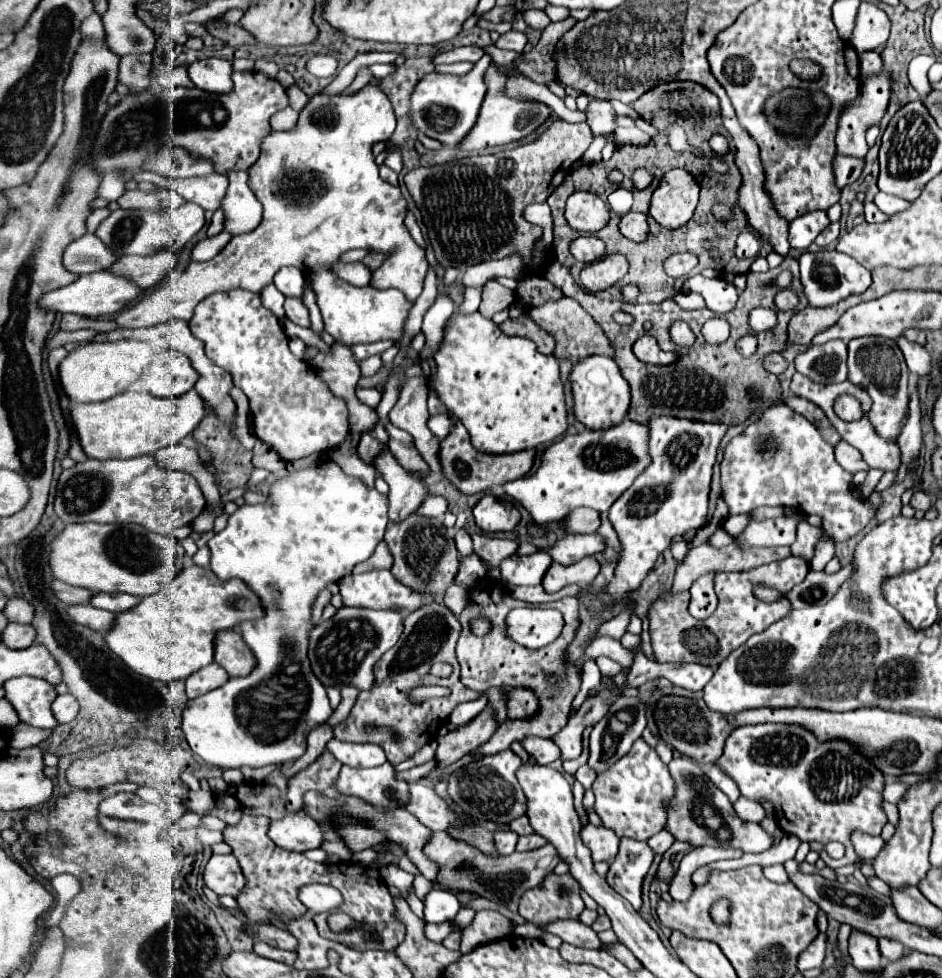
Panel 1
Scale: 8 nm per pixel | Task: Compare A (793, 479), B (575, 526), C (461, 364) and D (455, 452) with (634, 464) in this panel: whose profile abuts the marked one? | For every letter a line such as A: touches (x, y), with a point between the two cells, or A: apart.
A: apart
B: touches (582, 507)
C: touches (557, 438)
D: touches (513, 480)

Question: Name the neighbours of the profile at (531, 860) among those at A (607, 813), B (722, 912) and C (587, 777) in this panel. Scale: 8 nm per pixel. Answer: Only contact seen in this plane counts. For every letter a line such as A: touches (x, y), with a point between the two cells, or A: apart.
A: apart
B: apart
C: apart

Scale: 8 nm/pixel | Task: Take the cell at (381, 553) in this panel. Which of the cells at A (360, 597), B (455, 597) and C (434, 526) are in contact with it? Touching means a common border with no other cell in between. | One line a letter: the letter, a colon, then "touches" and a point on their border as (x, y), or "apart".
A: touches (371, 570)
B: apart
C: touches (390, 552)

